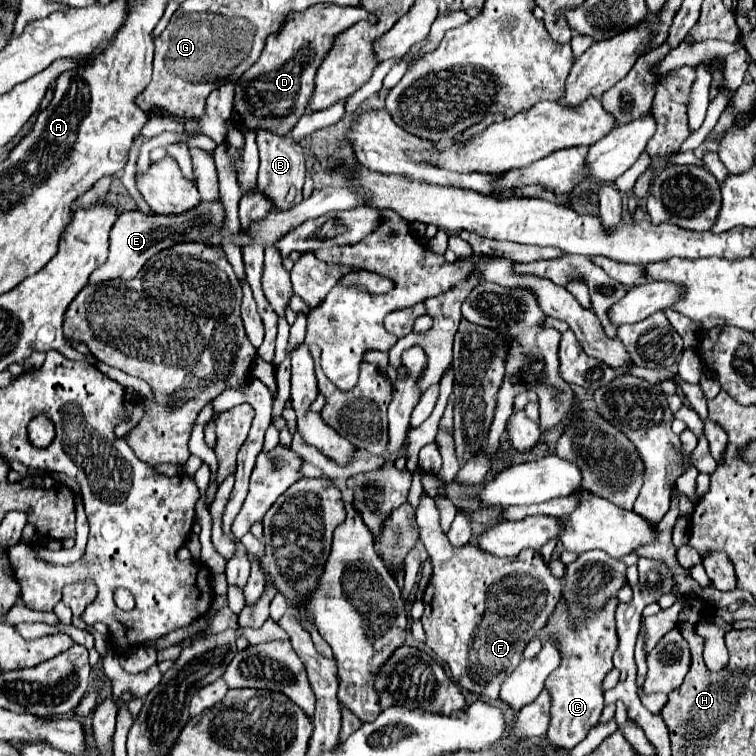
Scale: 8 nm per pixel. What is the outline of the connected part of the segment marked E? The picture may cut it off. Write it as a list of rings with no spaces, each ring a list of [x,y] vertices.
[[[221,199],[201,201],[197,209],[191,209],[189,213],[183,213],[181,217],[165,217],[157,213],[147,215],[139,209],[127,211],[115,221],[111,229],[109,259],[105,261],[105,265],[93,271],[93,275],[89,277],[89,283],[97,285],[107,279],[133,279],[155,253],[185,241],[207,241],[209,237],[213,237],[213,233],[221,233],[223,225],[225,225],[225,207]]]

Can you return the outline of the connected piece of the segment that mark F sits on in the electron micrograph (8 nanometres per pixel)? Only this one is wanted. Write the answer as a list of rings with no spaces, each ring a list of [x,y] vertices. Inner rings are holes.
[[[425,497],[421,501],[417,509],[417,525],[421,531],[421,543],[425,545],[433,563],[433,575],[423,593],[425,613],[421,623],[427,633],[425,645],[431,647],[431,651],[449,665],[453,679],[461,687],[471,693],[497,699],[505,677],[517,669],[525,645],[537,637],[539,629],[543,629],[545,621],[549,621],[549,613],[553,613],[557,607],[561,597],[561,581],[549,573],[541,555],[533,549],[525,549],[517,557],[501,559],[489,553],[481,553],[475,543],[467,543],[465,547],[451,547],[447,535],[441,531],[439,511],[433,497]]]

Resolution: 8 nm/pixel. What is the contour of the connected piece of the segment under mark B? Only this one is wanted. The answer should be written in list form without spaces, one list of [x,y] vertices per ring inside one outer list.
[[[269,129],[256,132],[256,143],[259,150],[260,166],[257,174],[257,187],[269,195],[273,207],[291,209],[301,203],[301,189],[305,181],[305,155],[299,145],[291,141],[291,137],[281,137],[277,133],[269,133]]]

